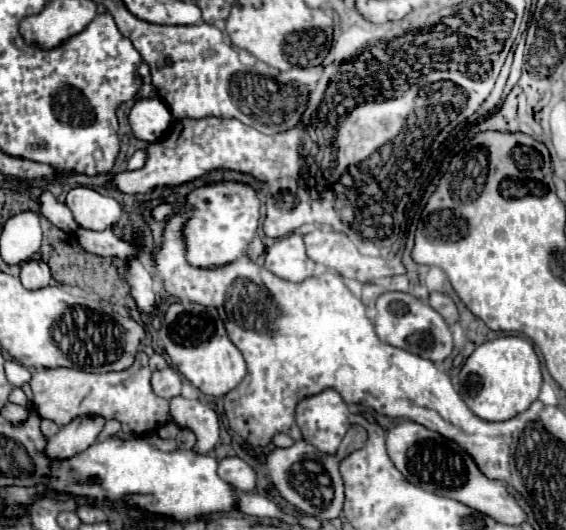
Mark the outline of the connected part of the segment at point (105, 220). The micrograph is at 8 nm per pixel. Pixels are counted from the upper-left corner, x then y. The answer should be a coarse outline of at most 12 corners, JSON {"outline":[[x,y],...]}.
{"outline":[[73,188],[67,206],[81,228],[121,224],[121,204],[89,188]]}

